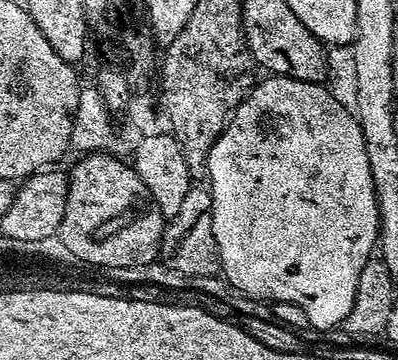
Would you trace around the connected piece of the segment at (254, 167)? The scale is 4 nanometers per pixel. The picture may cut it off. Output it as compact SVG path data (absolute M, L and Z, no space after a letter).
M269 75L262 83L261 80L254 82L233 110L228 125L209 150L207 164L207 186L211 197L211 217L220 274L235 289L252 299L268 301L273 305L290 303L299 306L307 315L309 327L317 331L340 328L347 313L351 313L351 305L355 301L355 285L359 285L359 273L363 273L363 265L367 265L377 245L377 198L371 181L371 167L367 165L367 149L363 145L363 133L354 112L346 107L321 83L308 83L286 75Z

